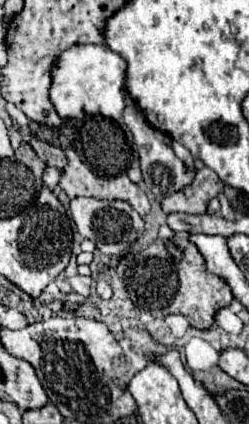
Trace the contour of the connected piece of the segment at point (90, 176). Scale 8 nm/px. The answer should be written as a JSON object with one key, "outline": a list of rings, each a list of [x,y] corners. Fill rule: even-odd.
{"outline":[[[74,149],[66,151],[68,165],[64,169],[64,175],[58,183],[58,187],[72,199],[72,197],[94,197],[94,199],[122,199],[128,201],[142,217],[150,211],[150,203],[146,193],[134,185],[128,175],[118,175],[118,177],[98,177],[92,173],[80,157],[74,153]]]}

